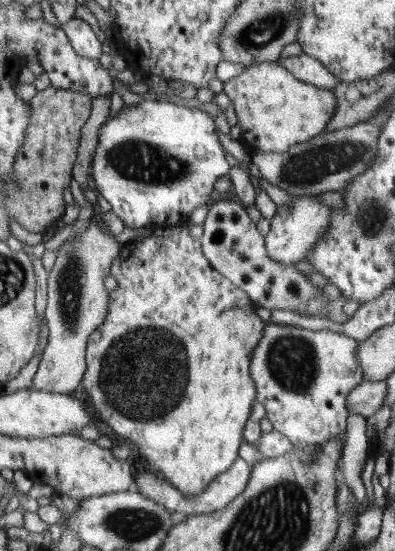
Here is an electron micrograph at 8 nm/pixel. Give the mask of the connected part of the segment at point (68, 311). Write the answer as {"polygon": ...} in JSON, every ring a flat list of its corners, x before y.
{"polygon":[[92,221,79,239,68,239,55,251,54,267,48,272,45,318,49,328,47,346,31,387,54,394,72,395,87,373,88,342,93,330,104,325,110,313,112,295,105,289,104,279,120,256,122,244,113,233,105,233]]}

